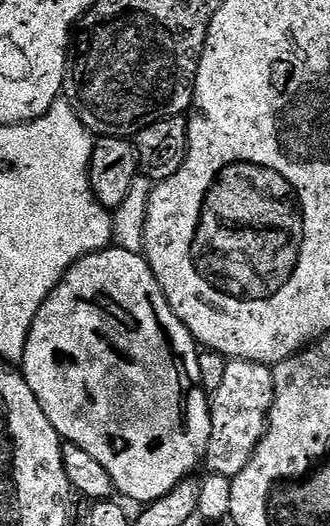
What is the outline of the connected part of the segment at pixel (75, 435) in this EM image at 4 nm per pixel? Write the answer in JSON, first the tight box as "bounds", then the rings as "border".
{"bounds":[19,246,213,506],"border":[[[110,246],[87,254],[82,260],[76,260],[59,282],[59,286],[55,286],[55,290],[51,290],[51,294],[43,302],[31,326],[31,334],[23,342],[23,348],[25,357],[22,358],[21,364],[19,363],[20,371],[27,386],[31,386],[35,398],[39,398],[39,406],[43,414],[47,414],[51,426],[55,426],[62,441],[87,450],[87,454],[91,454],[91,458],[95,458],[95,462],[99,462],[99,466],[103,466],[103,470],[111,474],[114,489],[118,493],[122,492],[126,501],[138,500],[138,505],[141,506],[155,503],[159,498],[171,494],[171,490],[175,490],[182,480],[193,474],[197,464],[199,468],[204,461],[205,451],[211,442],[213,415],[210,412],[210,393],[206,392],[201,381],[199,345],[187,330],[187,326],[183,326],[175,310],[171,310],[151,266],[142,253]]]}

